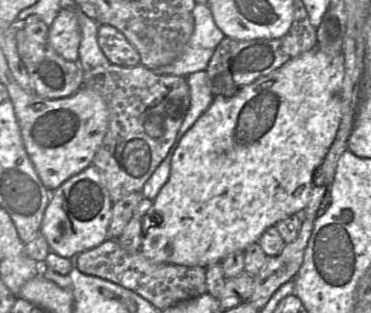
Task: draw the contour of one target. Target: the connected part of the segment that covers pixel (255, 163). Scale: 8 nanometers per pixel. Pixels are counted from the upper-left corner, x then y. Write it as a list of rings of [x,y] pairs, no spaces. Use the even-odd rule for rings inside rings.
[[[316,47],[289,60],[270,74],[260,77],[244,86],[232,97],[215,96],[210,106],[201,114],[191,128],[183,135],[171,159],[168,181],[163,185],[153,201],[156,224],[144,232],[142,219],[142,243],[140,252],[150,261],[184,266],[207,267],[221,263],[222,259],[235,251],[245,251],[252,243],[258,243],[263,232],[275,226],[279,221],[293,214],[301,214],[310,201],[312,181],[315,171],[323,163],[326,154],[336,136],[341,116],[341,88],[344,79],[344,56],[329,56]]]

